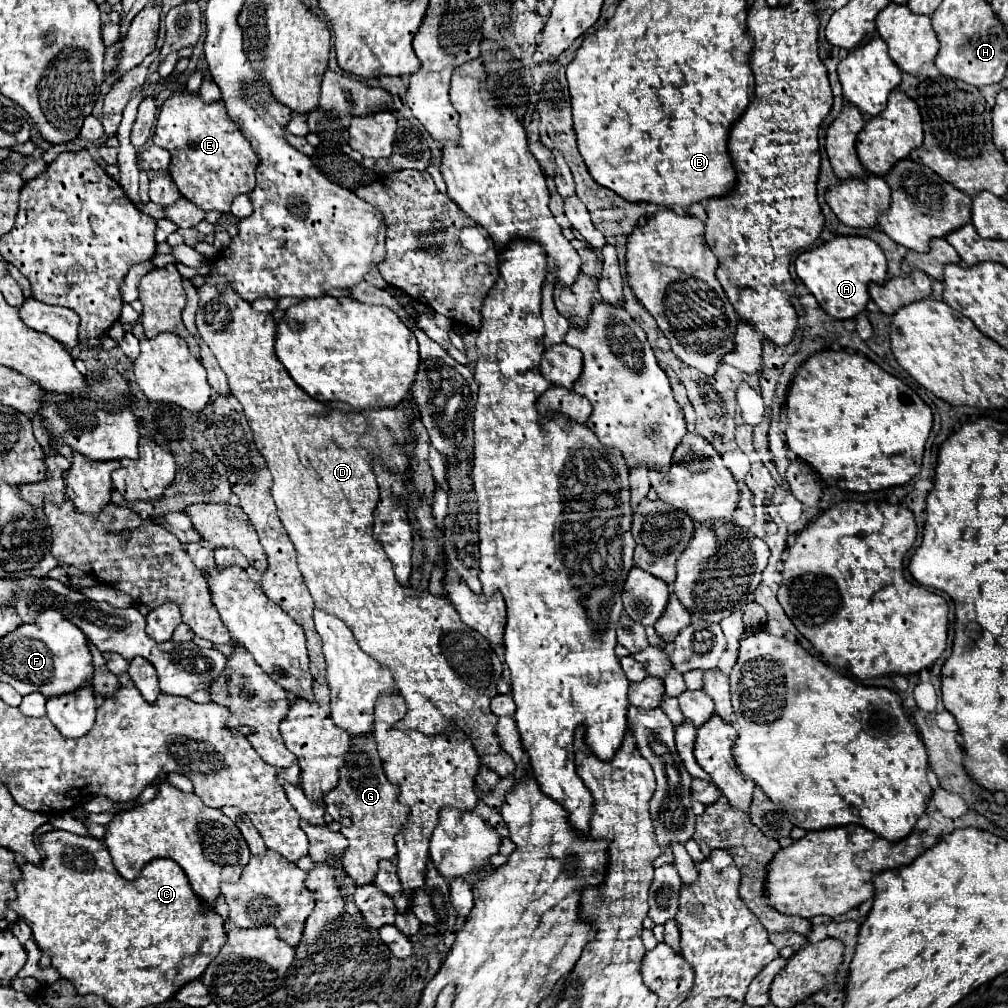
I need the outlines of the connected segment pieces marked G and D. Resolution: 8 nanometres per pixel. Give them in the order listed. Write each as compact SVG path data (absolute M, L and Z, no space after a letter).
M363 736L363 740L351 740L345 764L339 770L339 784L327 792L325 800L331 800L333 804L341 800L341 808L349 810L351 814L351 826L341 828L341 834L347 838L347 848L341 858L345 872L355 880L357 886L373 882L377 874L377 862L383 858L393 860L397 854L393 836L407 820L409 808L407 804L399 804L399 786L387 780L377 754L377 744L371 736Z
M207 276L207 284L203 284L203 288L197 288L197 294L199 294L197 330L199 330L201 338L205 340L205 344L211 348L211 352L215 354L215 358L219 360L221 370L227 374L231 394L241 402L243 412L245 412L245 418L247 418L247 422L249 422L249 426L253 430L255 446L261 452L261 456L265 458L265 462L267 462L267 466L269 466L269 470L273 474L273 498L275 498L275 504L277 504L277 510L279 510L279 518L281 518L281 522L285 526L287 536L291 538L291 542L295 546L299 570L301 570L301 574L305 578L305 584L307 584L307 588L309 588L309 592L311 592L311 596L315 600L315 606L321 608L321 610L325 610L325 612L329 612L329 614L339 616L341 620L345 620L351 626L351 630L355 634L355 640L361 646L361 650L367 652L369 656L373 656L375 660L379 660L381 664L385 664L393 672L393 680L395 680L397 692L405 698L405 704L407 704L407 714L403 718L403 728L407 728L407 730L413 728L413 730L419 730L419 732L425 732L425 734L431 734L433 736L433 734L441 734L441 732L451 730L451 726L457 726L457 728L461 728L469 736L469 740L473 742L473 746L475 746L475 750L477 750L479 756L483 756L483 754L497 754L501 750L499 738L495 734L497 716L489 710L489 702L491 702L493 696L497 696L497 682L501 680L501 660L491 650L489 642L483 636L479 636L479 632L467 628L461 622L461 618L455 612L455 608L443 596L433 596L429 592L417 592L411 586L409 588L403 588L395 580L393 564L391 564L389 556L385 554L383 546L373 536L373 512L375 512L375 506L379 502L379 488L377 488L377 482L375 482L375 474L371 470L371 458L373 456L385 456L385 462L391 462L393 468L397 468L397 470L403 470L405 468L405 458L399 452L399 446L405 444L405 440L407 440L407 418L405 418L405 414L399 408L379 408L379 410L363 410L363 412L357 412L357 410L349 408L343 402L317 402L317 400L313 400L305 390L301 390L293 382L293 378L289 376L289 372L283 368L283 364L275 356L277 322L273 320L271 312L257 312L257 310L253 310L253 306L249 302L245 302L227 284L227 280L219 280L219 276Z

